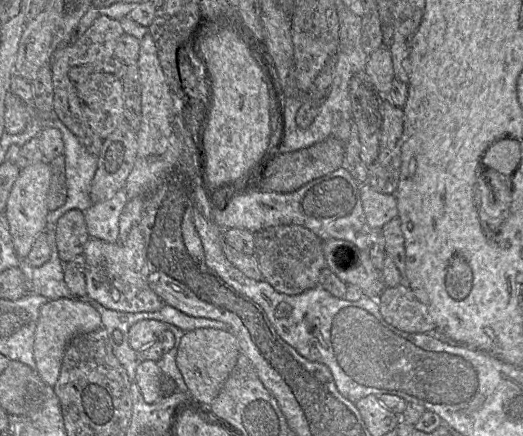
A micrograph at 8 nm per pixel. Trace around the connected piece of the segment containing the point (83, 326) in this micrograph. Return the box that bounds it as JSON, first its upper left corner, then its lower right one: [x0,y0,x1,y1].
[34,297,102,387]

